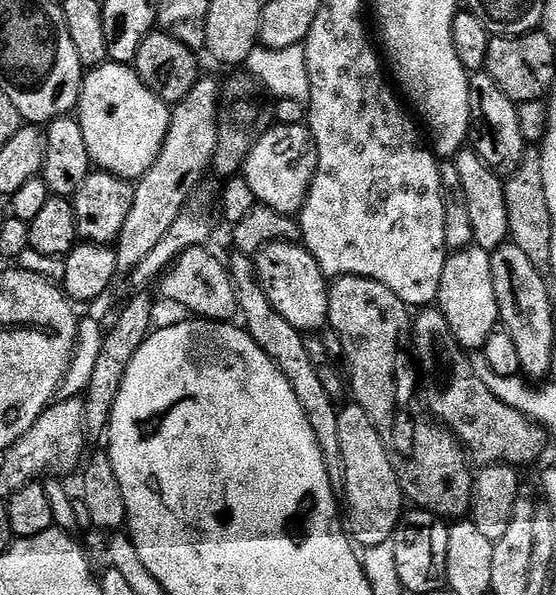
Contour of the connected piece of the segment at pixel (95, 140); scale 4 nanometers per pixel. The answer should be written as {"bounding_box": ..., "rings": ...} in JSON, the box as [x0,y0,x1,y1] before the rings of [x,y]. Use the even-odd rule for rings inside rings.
{"bounding_box":[75,60,170,178],"rings":[[[109,60],[106,64],[97,64],[93,69],[84,73],[79,85],[81,97],[77,100],[77,112],[75,119],[81,124],[83,138],[87,142],[90,153],[94,157],[106,160],[108,167],[116,172],[118,177],[125,178],[128,172],[140,173],[143,165],[152,154],[156,155],[160,149],[168,130],[170,120],[170,105],[164,104],[155,93],[152,92],[150,85],[142,80],[140,72],[136,67],[120,64],[117,60]]]}

